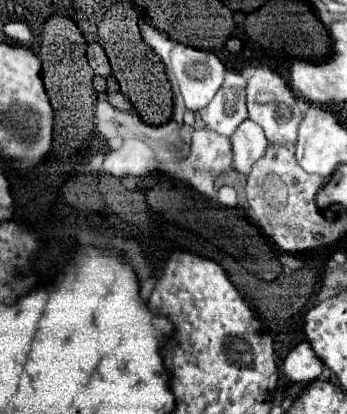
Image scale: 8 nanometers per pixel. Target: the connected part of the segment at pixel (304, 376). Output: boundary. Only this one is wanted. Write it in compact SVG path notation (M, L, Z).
M303 341L281 361L279 371L287 381L315 381L323 371L323 363L317 359L311 345Z

